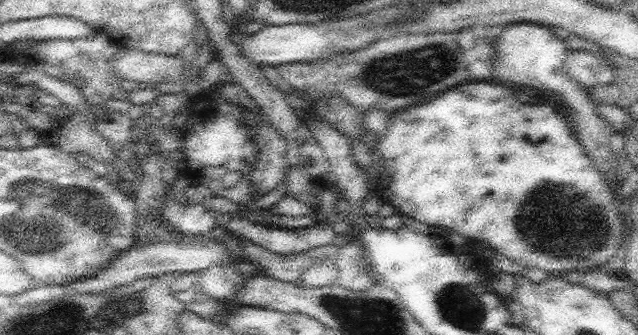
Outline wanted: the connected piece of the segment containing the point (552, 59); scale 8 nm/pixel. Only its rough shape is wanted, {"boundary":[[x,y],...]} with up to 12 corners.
{"boundary":[[530,21],[501,27],[493,79],[560,94],[592,163],[615,177],[614,128],[565,67],[566,41]]}

